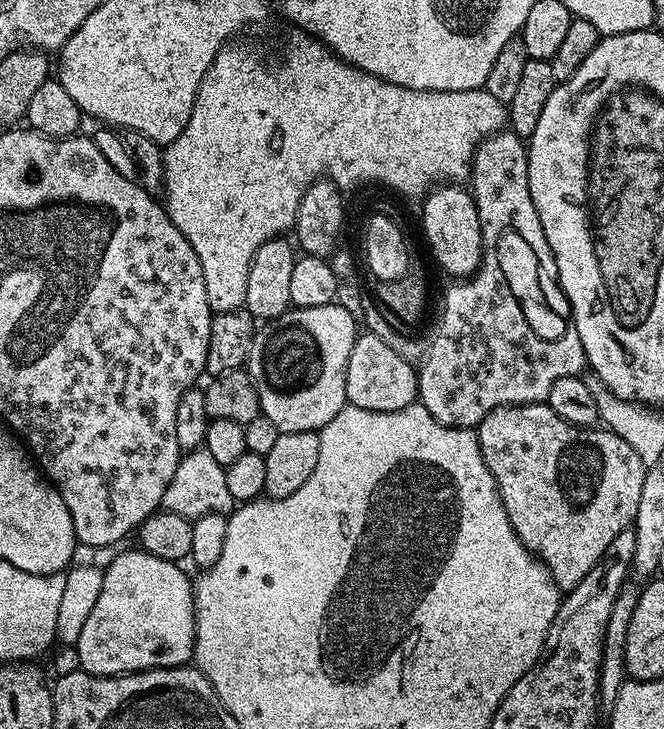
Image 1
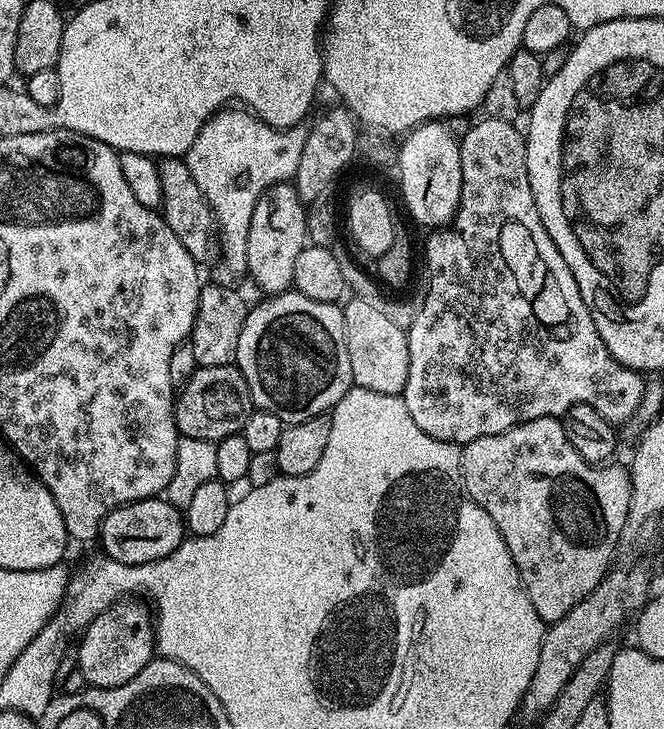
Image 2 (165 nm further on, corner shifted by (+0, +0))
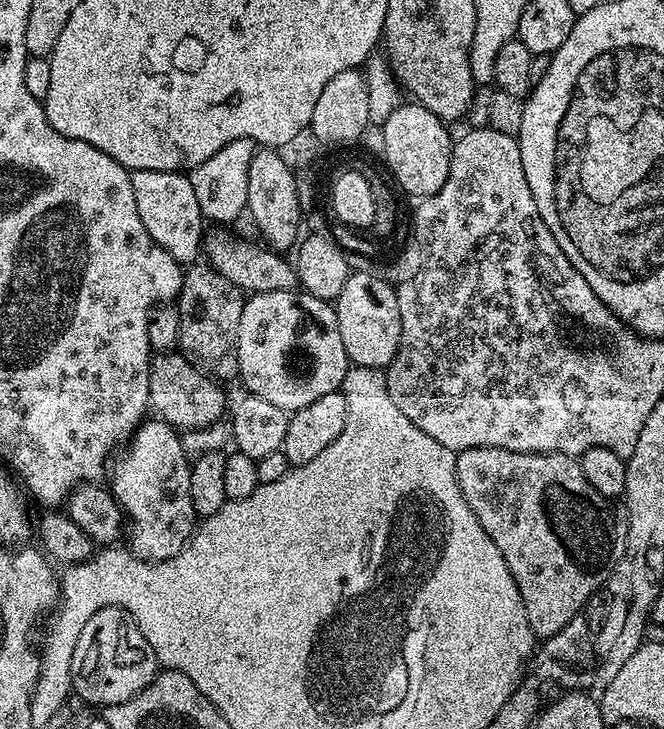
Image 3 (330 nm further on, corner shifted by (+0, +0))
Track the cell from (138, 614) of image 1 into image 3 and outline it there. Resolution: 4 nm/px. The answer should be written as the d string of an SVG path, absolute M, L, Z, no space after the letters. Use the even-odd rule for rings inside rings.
M103 608L90 618L82 629L74 648L72 692L88 704L100 704L101 709L121 704L138 694L156 679L158 665L150 642L142 638L142 630L120 608Z

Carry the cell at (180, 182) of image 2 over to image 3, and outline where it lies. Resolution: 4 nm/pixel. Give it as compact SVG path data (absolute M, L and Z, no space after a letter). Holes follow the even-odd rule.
M209 227L202 237L203 259L218 274L222 274L222 278L230 278L230 282L234 282L234 286L245 294L291 292L297 287L296 270L293 261L287 255L274 252L259 243L251 244L250 241L243 240L224 228L227 227Z

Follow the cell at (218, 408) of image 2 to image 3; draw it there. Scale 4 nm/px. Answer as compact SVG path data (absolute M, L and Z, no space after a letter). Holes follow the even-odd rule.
M179 352L153 355L149 407L159 419L167 422L172 428L185 432L207 428L221 421L228 408L221 388L223 387L217 381L198 371Z

